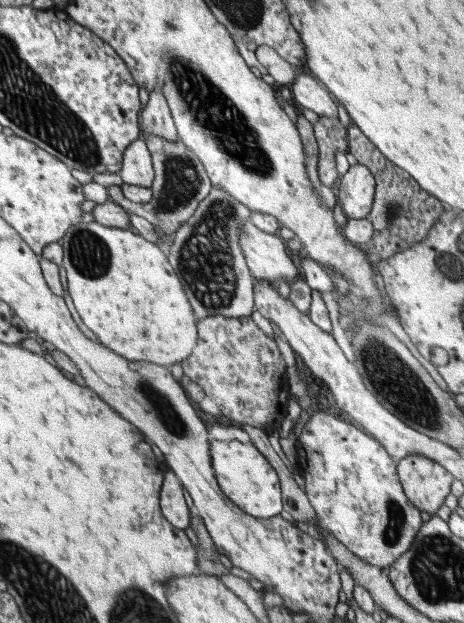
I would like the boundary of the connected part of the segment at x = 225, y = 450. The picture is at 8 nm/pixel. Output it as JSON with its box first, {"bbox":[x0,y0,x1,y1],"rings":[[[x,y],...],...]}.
{"bbox":[211,441,283,519],"rings":[[[211,441],[211,459],[222,492],[244,512],[259,519],[274,518],[283,509],[279,477],[267,458],[251,443]]]}

